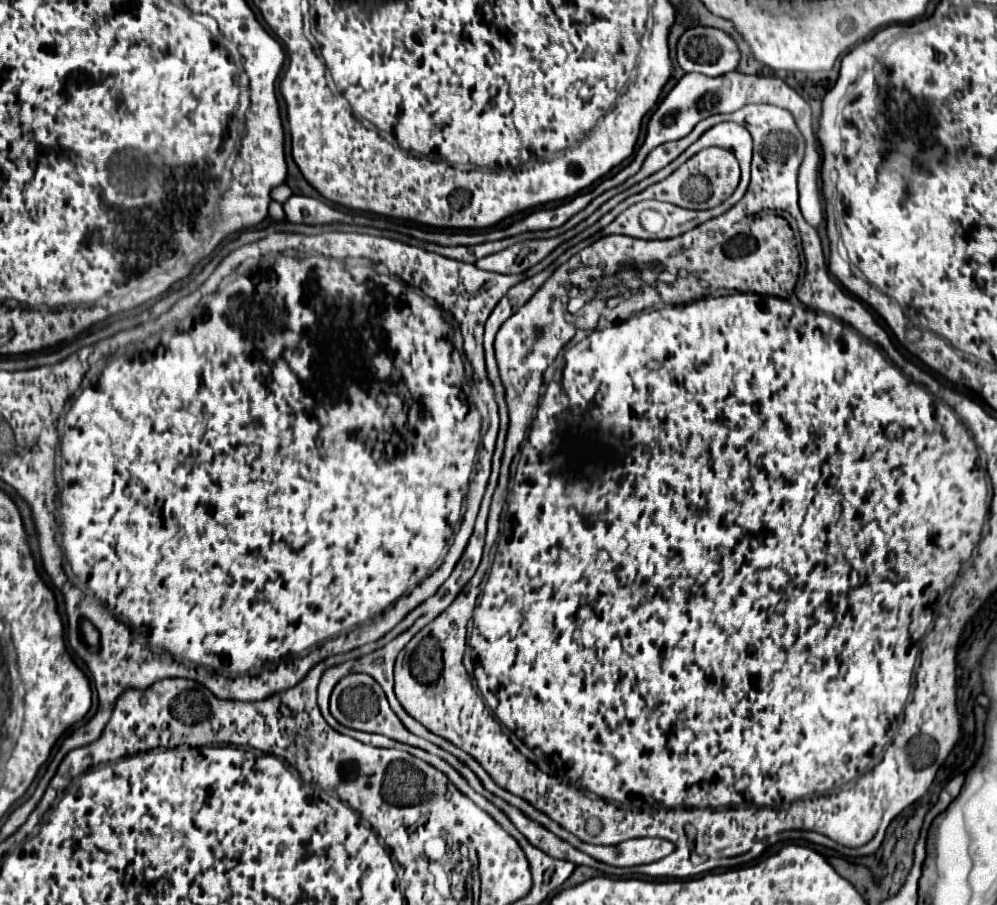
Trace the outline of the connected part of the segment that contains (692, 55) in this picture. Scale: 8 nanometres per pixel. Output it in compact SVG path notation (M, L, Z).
M692 27L680 37L676 59L686 73L694 71L718 77L736 69L740 53L736 43L724 31L712 27Z

